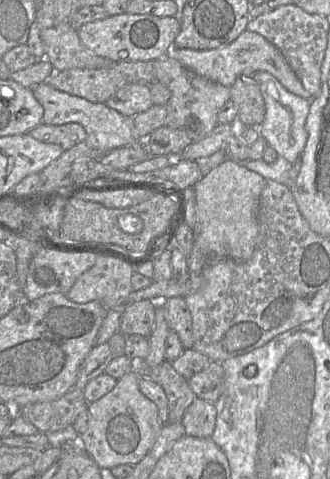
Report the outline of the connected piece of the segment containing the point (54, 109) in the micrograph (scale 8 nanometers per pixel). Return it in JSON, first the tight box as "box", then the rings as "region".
{"box":[32,82,135,153],"region":[[[44,82],[32,88],[35,98],[44,108],[43,123],[48,125],[63,125],[67,123],[78,123],[86,131],[85,143],[102,153],[129,145],[135,142],[132,136],[132,117],[125,116],[106,103],[88,101],[85,98],[71,95],[69,93],[53,88]]]}

